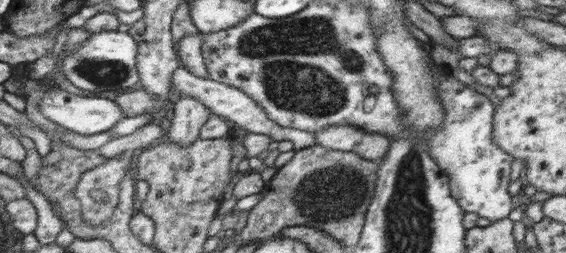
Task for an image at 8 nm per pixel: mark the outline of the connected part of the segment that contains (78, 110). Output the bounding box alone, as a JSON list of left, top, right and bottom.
[40,89,125,135]

